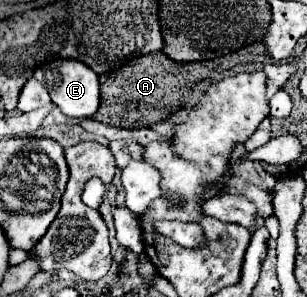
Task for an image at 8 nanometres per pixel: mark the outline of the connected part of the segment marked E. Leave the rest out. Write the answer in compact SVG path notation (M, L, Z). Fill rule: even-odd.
M78 60L48 62L48 64L40 66L38 72L34 72L34 78L48 88L52 102L62 110L62 114L66 114L70 118L80 118L80 120L92 118L94 112L98 112L98 108L100 108L98 74L94 74L90 68L86 68L86 64L82 64Z

